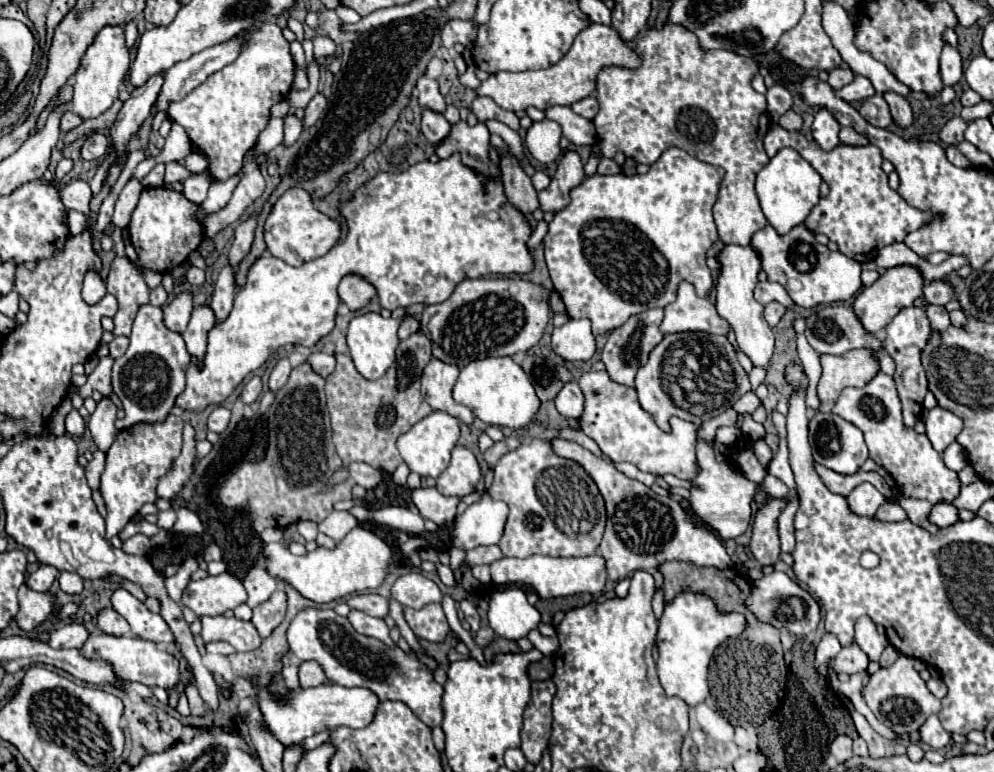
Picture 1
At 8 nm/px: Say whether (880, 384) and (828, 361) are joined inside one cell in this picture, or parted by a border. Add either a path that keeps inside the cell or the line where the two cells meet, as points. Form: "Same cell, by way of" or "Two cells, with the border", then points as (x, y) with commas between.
Two cells, with the border (831, 405), (836, 403), (836, 400), (846, 388), (863, 388), (880, 370)

